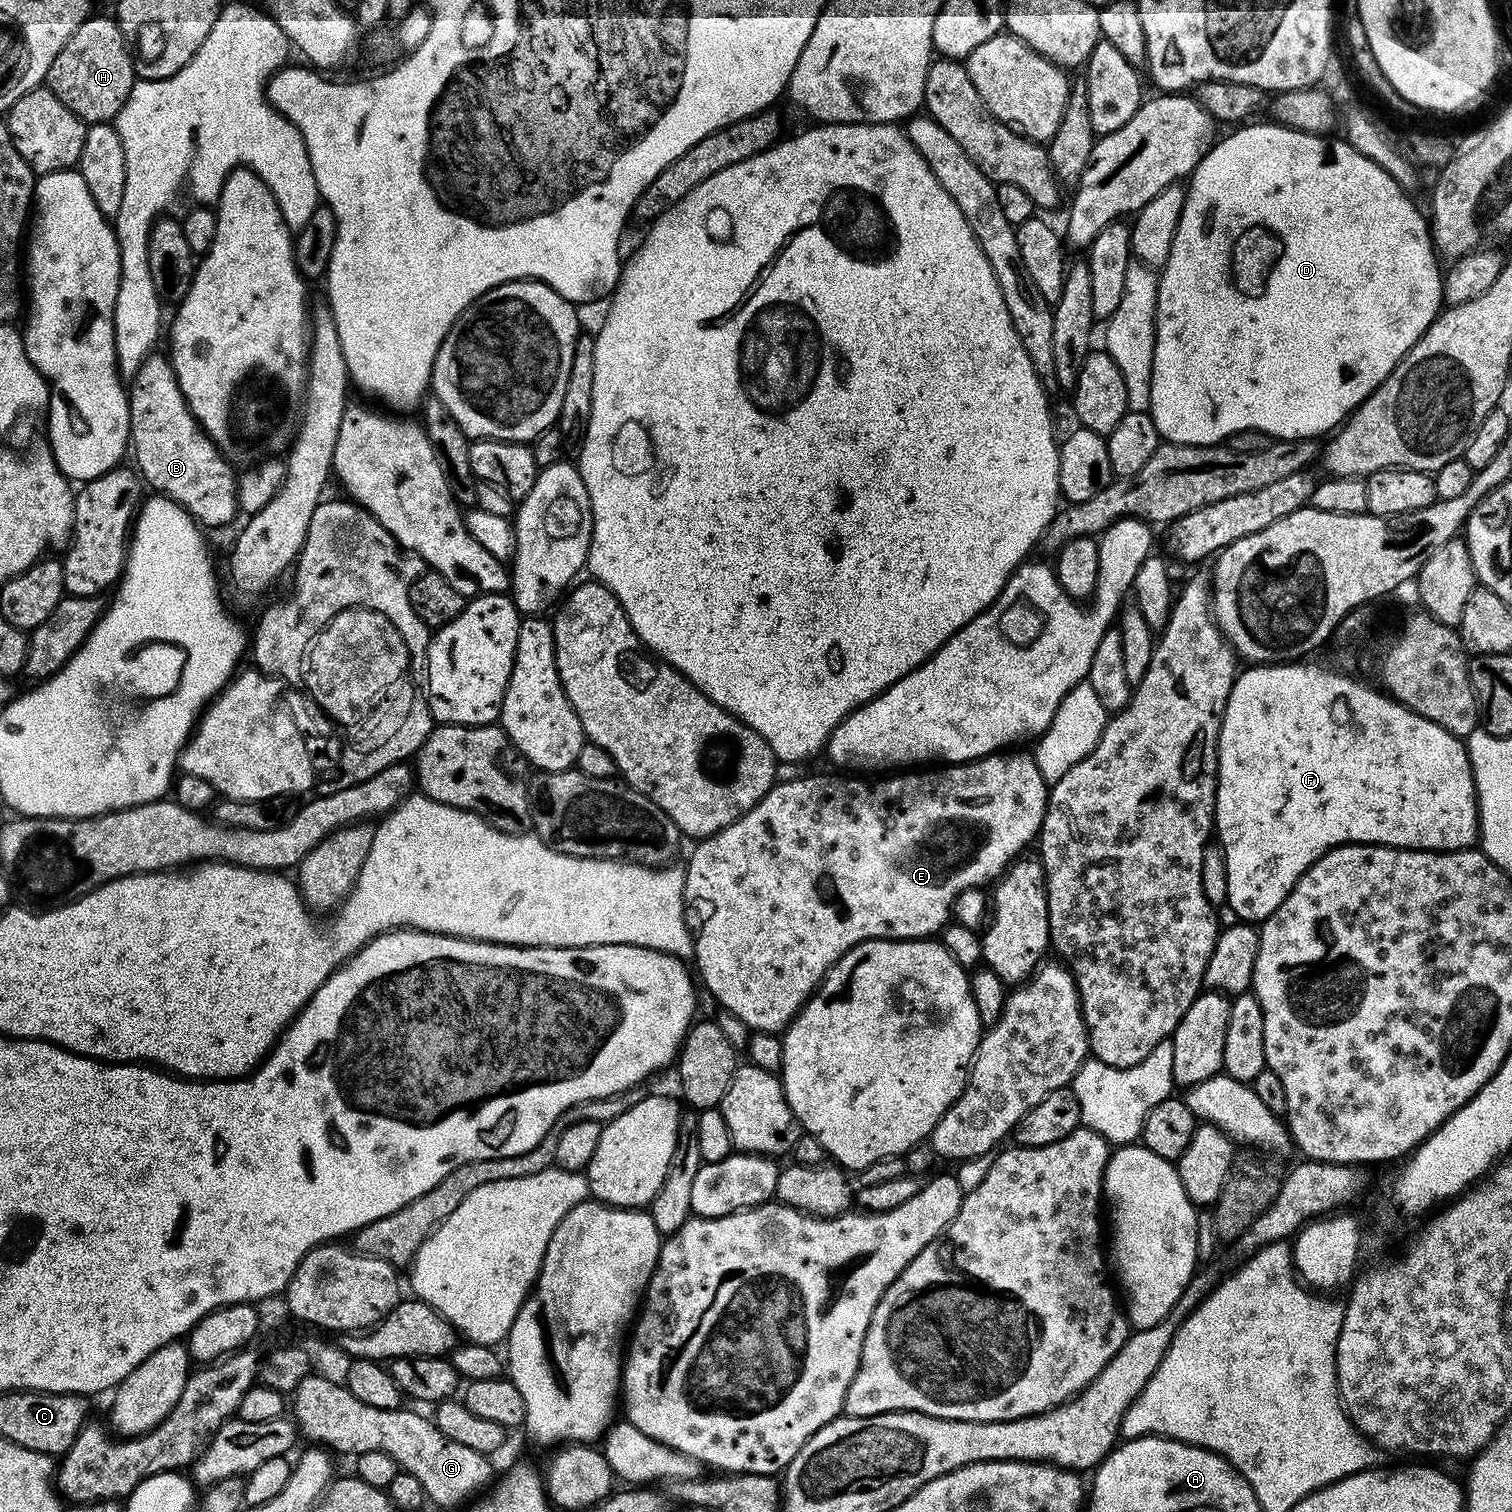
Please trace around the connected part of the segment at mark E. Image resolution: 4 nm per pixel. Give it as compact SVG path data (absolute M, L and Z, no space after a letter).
M1008 754L984 756L967 764L940 766L937 772L908 770L903 774L888 774L873 779L876 780L873 784L868 778L847 780L844 774L804 776L801 780L781 779L773 784L749 812L742 814L742 818L712 836L703 837L684 868L684 899L688 902L696 900L696 908L700 911L700 933L697 931L694 936L694 968L696 964L699 983L708 988L723 1011L742 1018L752 1032L780 1034L820 987L824 975L863 940L923 940L935 937L949 923L956 899L967 888L983 889L984 884L991 885L999 880L1008 871L1008 865L1023 853L1020 851L1039 837L1048 809L1049 781L1042 778L1035 755L1004 755Z

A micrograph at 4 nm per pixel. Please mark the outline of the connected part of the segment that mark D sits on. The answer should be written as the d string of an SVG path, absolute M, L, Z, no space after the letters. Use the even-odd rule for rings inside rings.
M1275 122L1268 124L1252 124L1237 127L1228 137L1217 139L1216 143L1208 149L1207 154L1198 162L1190 179L1186 184L1184 193L1184 205L1182 214L1178 218L1178 230L1174 234L1174 246L1170 246L1170 258L1164 264L1159 273L1158 306L1156 307L1156 345L1154 346L1154 374L1150 382L1150 411L1154 418L1154 426L1158 426L1161 437L1170 444L1220 444L1227 441L1228 437L1236 432L1265 432L1276 440L1310 440L1320 438L1323 432L1331 433L1339 429L1355 412L1360 403L1370 395L1380 383L1398 366L1398 362L1404 359L1405 354L1416 345L1418 338L1433 324L1442 311L1444 298L1444 277L1442 275L1441 261L1432 242L1429 221L1416 209L1413 197L1382 170L1370 158L1358 154L1343 139L1337 138L1332 148L1327 144L1325 137L1311 132L1296 132L1293 128L1285 128Z

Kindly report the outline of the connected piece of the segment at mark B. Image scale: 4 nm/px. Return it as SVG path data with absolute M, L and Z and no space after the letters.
M159 354L146 357L136 375L131 377L127 394L130 452L136 455L135 467L143 483L147 487L149 484L153 493L170 497L205 529L230 523L238 516L237 473L194 418L178 386L171 359Z

